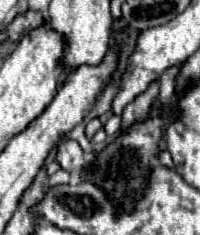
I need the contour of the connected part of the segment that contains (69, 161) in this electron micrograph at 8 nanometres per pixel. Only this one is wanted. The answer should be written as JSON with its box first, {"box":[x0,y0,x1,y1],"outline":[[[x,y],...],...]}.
{"box":[56,139,86,173],"outline":[[[62,139],[58,143],[58,153],[56,153],[56,161],[60,163],[60,167],[68,173],[82,169],[86,165],[84,161],[84,151],[80,149],[80,145],[76,141],[70,139]]]}

